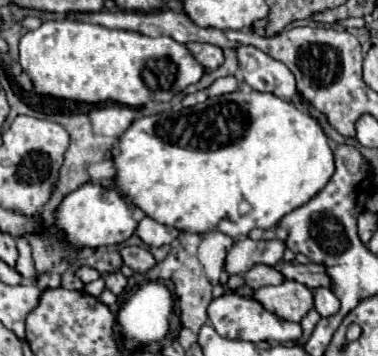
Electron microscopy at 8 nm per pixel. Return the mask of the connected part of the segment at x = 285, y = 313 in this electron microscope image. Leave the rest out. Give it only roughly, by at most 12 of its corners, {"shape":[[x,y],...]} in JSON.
{"shape":[[298,281],[262,287],[254,299],[286,321],[314,307],[314,291]]}

